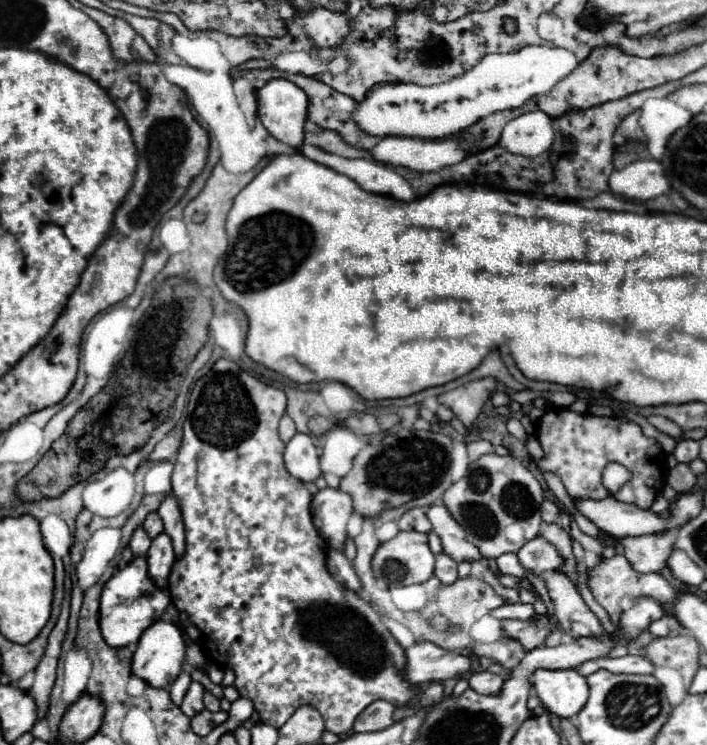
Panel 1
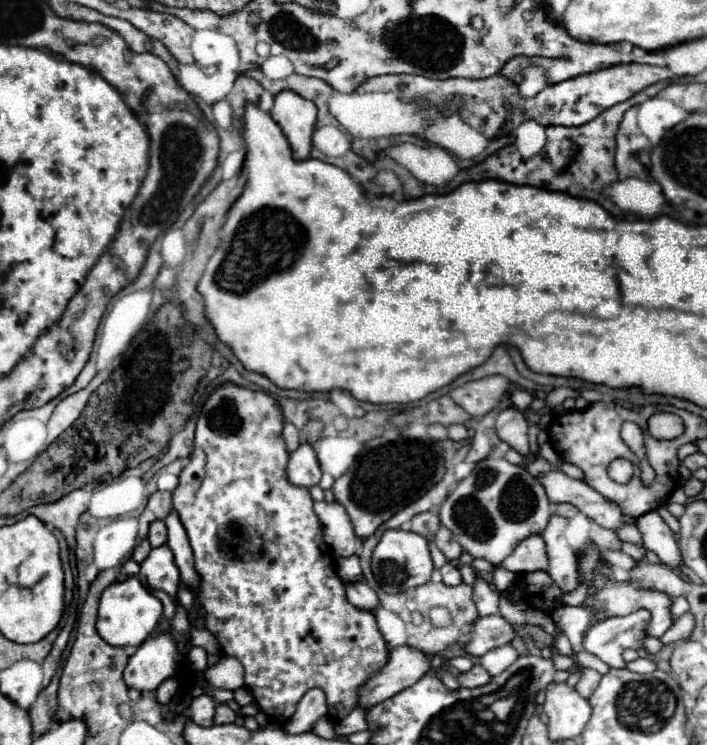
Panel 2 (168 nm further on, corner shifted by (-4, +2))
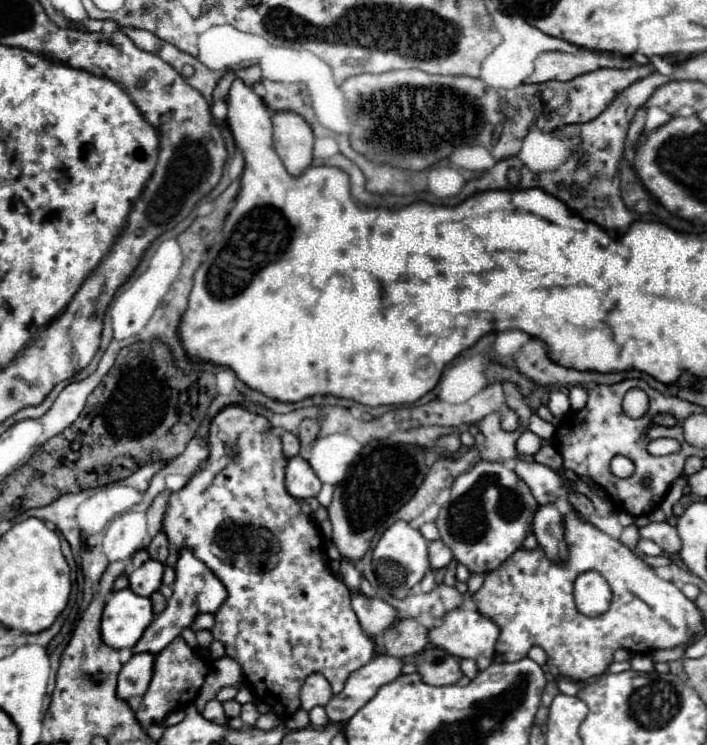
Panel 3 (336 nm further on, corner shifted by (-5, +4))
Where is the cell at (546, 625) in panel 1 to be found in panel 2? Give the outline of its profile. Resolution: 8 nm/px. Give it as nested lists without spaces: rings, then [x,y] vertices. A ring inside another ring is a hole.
[[[501,615],[479,617],[473,625],[475,629],[471,631],[471,639],[465,643],[465,649],[475,657],[481,657],[491,649],[509,645],[515,637],[515,627]]]

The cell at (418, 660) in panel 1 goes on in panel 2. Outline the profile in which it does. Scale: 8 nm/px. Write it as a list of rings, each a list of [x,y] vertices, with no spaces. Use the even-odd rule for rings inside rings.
[[[409,645],[393,647],[391,651],[389,663],[359,689],[361,707],[373,707],[397,695],[401,689],[415,685],[425,673],[431,671],[431,657],[427,653]]]

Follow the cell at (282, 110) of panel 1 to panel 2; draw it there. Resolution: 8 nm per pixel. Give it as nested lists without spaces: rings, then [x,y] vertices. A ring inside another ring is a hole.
[[[281,91],[275,95],[275,103],[269,115],[291,143],[293,157],[307,159],[317,119],[317,107],[313,105],[313,101],[305,101],[293,91]]]

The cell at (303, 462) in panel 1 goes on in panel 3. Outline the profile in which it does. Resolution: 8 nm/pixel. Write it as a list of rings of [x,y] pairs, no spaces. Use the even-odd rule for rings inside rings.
[[[292,457],[286,465],[286,491],[298,501],[306,501],[310,497],[316,497],[320,489],[322,483],[310,469],[308,461],[302,457]]]

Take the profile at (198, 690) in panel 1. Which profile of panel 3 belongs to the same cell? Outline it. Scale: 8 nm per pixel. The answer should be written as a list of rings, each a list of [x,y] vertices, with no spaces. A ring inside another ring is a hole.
[[[218,699],[208,701],[208,705],[206,705],[206,709],[204,709],[202,717],[204,717],[204,719],[208,719],[208,721],[212,721],[212,723],[218,723],[218,725],[226,725],[226,721],[228,721],[228,719],[226,719],[226,715],[224,715],[222,703],[220,703]]]

